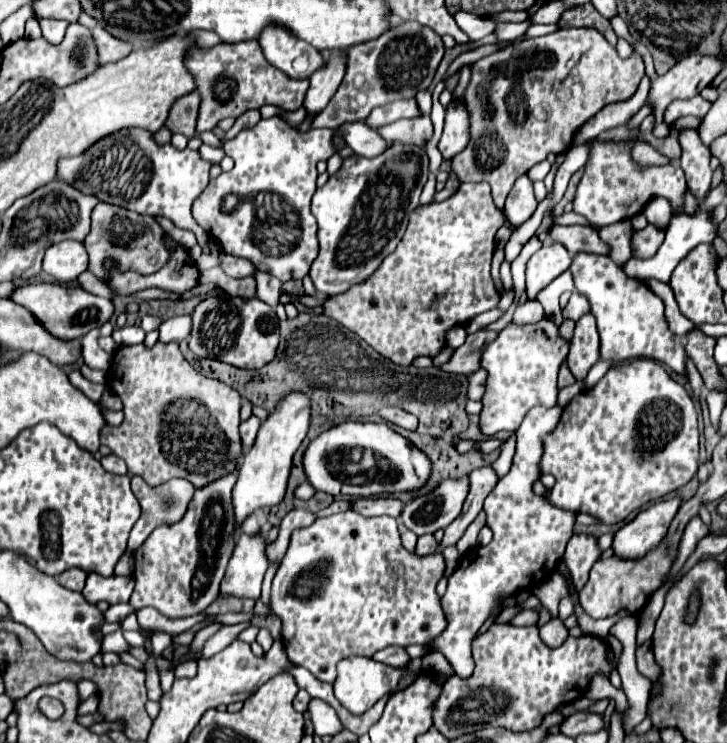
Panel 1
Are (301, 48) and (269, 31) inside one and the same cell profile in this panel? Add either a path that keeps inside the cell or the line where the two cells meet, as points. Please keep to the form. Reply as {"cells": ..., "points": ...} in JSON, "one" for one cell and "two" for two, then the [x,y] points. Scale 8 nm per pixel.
{"cells":"one","points":[[278,54]]}

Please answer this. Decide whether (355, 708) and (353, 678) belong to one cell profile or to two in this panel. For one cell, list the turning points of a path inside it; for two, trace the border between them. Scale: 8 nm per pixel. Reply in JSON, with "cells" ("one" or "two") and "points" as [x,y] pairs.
{"cells":"one","points":[[356,693]]}

